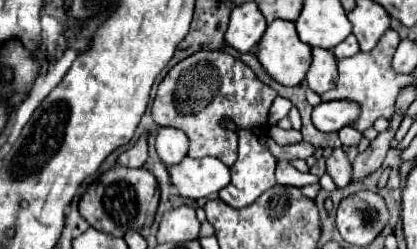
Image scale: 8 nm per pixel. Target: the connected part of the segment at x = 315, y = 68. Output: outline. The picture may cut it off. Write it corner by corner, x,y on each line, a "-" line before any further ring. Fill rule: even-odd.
313,50
313,62
307,72
307,84
317,94
323,94
337,84
337,60
333,56
335,54
331,50

